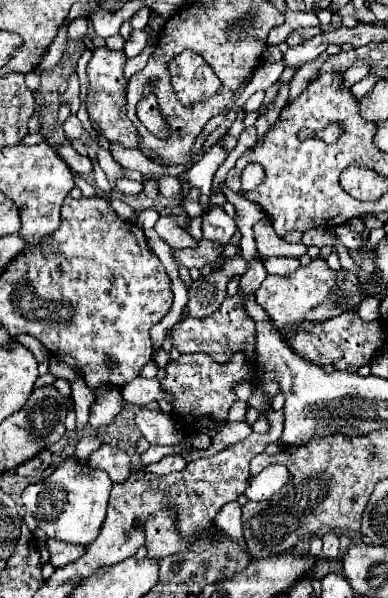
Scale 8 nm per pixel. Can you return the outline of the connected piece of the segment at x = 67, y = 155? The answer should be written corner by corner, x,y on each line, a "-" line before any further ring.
62,143
62,147
60,147
60,157
70,165
70,169
76,173
76,175
88,175
88,173
92,173
92,161
88,159
88,157
82,157
82,155
78,155
72,147
70,147
70,143

